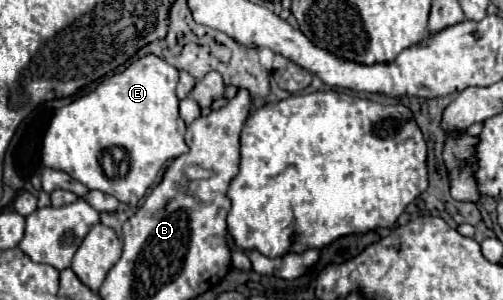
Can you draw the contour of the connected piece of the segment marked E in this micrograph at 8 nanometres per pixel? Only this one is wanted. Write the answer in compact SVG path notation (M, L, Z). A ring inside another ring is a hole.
M147 54L137 62L129 64L123 72L103 78L95 90L89 94L81 94L77 100L71 100L67 106L59 108L45 132L41 160L47 168L57 168L85 184L87 188L97 188L101 192L109 192L117 196L119 202L137 204L139 198L147 192L157 172L165 162L177 158L187 152L185 148L185 122L179 116L179 100L175 96L175 86L179 80L179 70L155 54ZM113 148L123 150L125 158L131 160L113 160L109 154Z

